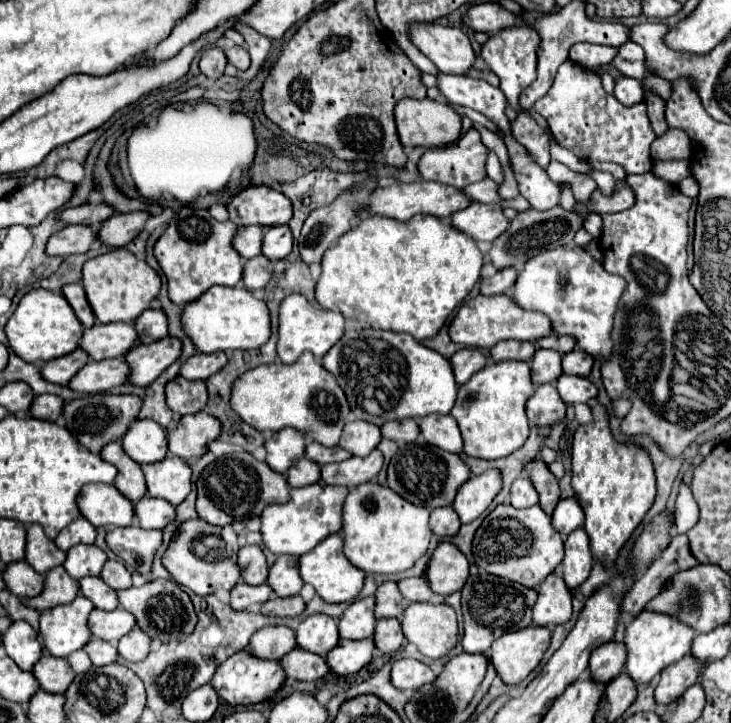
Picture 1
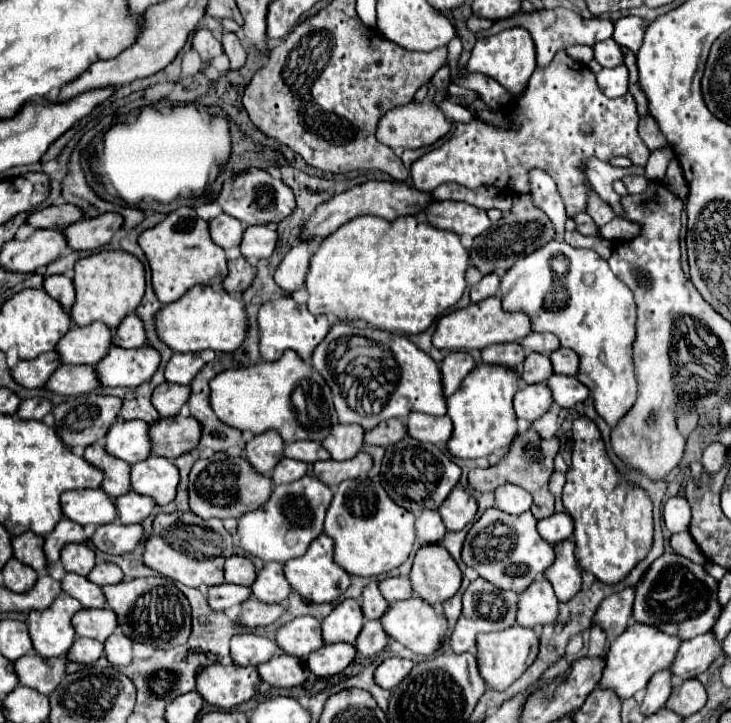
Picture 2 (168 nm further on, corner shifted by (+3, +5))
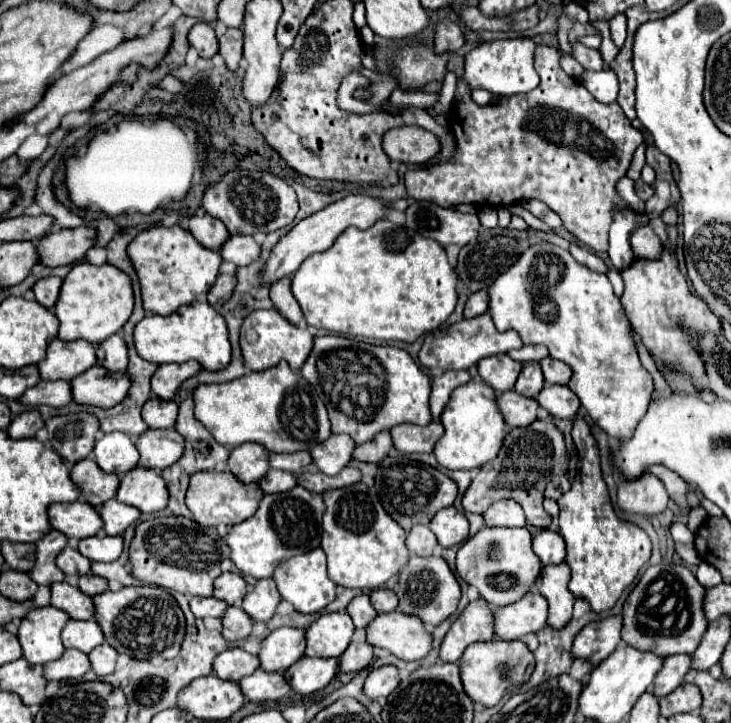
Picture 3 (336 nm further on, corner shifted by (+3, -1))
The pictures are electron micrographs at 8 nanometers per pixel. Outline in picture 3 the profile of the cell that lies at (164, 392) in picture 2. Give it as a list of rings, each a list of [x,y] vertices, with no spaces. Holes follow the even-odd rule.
[[[154,395],[142,407],[142,419],[150,429],[172,429],[174,415],[178,415],[178,407],[174,407],[174,401],[162,401]]]

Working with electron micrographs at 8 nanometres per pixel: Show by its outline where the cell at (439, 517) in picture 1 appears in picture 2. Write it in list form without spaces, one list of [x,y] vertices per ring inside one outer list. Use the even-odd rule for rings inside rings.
[[[424,509],[416,519],[416,537],[420,543],[440,543],[446,535],[446,525],[438,511]]]

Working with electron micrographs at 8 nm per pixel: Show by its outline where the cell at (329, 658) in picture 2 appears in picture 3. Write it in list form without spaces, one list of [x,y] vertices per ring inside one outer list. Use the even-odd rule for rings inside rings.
[[[298,659],[286,669],[284,677],[292,691],[298,695],[310,695],[324,689],[338,673],[338,659]]]

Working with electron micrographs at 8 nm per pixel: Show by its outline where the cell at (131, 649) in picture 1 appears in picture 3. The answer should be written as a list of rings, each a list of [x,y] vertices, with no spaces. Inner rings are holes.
[[[102,643],[102,645],[96,647],[94,651],[90,651],[88,657],[90,657],[90,669],[92,669],[98,677],[106,677],[106,675],[110,675],[110,673],[114,671],[118,653],[116,653],[110,645]]]

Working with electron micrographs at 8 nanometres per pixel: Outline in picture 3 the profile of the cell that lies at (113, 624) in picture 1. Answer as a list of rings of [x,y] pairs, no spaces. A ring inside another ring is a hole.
[[[68,621],[62,629],[62,643],[66,649],[90,653],[94,647],[104,643],[104,635],[94,621]]]

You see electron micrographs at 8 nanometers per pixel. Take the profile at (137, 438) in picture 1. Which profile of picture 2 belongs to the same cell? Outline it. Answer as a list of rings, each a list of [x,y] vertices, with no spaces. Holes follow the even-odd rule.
[[[138,419],[114,423],[106,437],[106,451],[130,465],[148,459],[152,453],[150,425]]]

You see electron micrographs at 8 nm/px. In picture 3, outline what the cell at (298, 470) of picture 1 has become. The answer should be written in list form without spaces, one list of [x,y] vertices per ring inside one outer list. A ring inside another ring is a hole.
[[[270,469],[260,481],[258,481],[260,489],[264,493],[282,493],[282,491],[290,491],[290,487],[294,487],[294,475],[286,473],[286,471],[274,471]]]

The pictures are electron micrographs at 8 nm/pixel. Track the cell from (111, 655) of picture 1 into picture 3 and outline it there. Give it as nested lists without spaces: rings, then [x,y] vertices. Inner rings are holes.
[[[66,649],[60,659],[44,665],[44,679],[48,683],[50,681],[64,681],[64,679],[78,679],[88,669],[90,669],[88,655],[82,655],[82,651]]]

